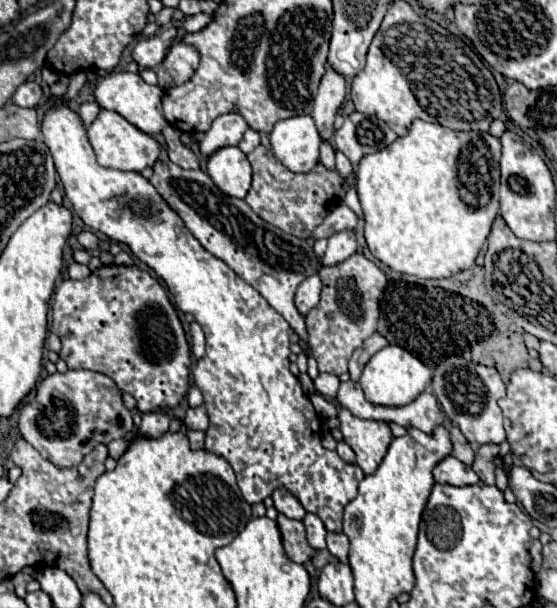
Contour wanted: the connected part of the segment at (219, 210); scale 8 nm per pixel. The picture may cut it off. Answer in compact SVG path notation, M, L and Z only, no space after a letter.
M156 161L152 165L152 177L148 179L158 195L182 217L188 231L208 249L214 257L222 259L232 271L236 271L248 285L252 285L288 323L306 339L304 317L294 305L296 287L316 273L318 257L304 239L296 239L290 233L268 225L260 219L242 199L224 195L204 171L186 171L172 161Z

